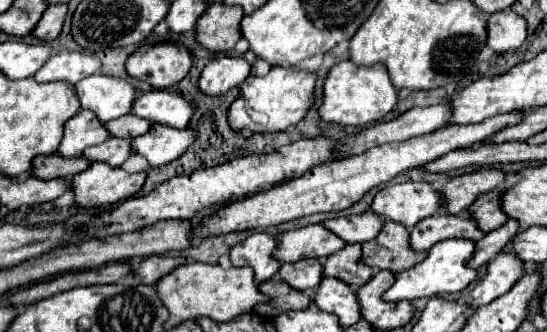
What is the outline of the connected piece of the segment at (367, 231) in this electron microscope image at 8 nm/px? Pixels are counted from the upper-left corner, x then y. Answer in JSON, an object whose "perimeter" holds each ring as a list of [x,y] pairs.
{"perimeter":[[[373,211],[351,215],[351,217],[339,217],[329,219],[323,223],[329,231],[333,231],[337,237],[341,237],[345,243],[365,243],[373,237],[377,237],[377,231],[383,225],[383,219],[377,219]]]}

